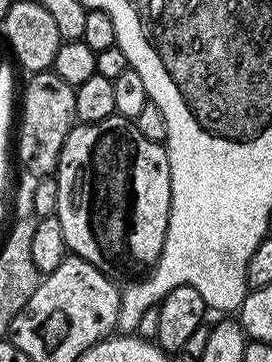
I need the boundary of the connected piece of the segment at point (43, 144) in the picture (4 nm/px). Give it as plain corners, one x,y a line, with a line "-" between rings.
40,70
32,73
27,82
27,87
22,87
23,111
17,114
17,134
19,130
19,162
35,174
36,179
54,175
59,168
61,148
65,144
65,136
75,125
75,87
65,84
61,76
57,76
51,70

